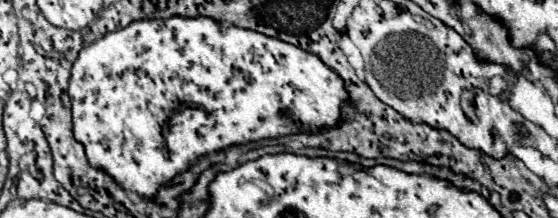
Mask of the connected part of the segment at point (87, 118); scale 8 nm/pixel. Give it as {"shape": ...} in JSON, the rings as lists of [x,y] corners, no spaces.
{"shape":[[[168,18],[168,20],[138,20],[132,22],[124,30],[116,30],[106,34],[104,38],[92,42],[88,48],[84,48],[74,66],[72,66],[72,80],[68,88],[70,100],[72,100],[72,118],[74,118],[74,136],[78,142],[84,144],[88,162],[96,168],[106,170],[114,180],[128,192],[136,192],[144,198],[154,196],[160,184],[170,182],[176,174],[190,168],[190,164],[200,158],[202,154],[210,154],[216,150],[224,150],[232,144],[246,144],[262,138],[276,138],[286,136],[292,132],[320,132],[324,126],[332,126],[340,120],[340,108],[344,100],[348,100],[348,92],[344,90],[342,78],[332,72],[318,56],[304,52],[302,48],[296,48],[292,44],[284,44],[282,40],[272,40],[268,36],[260,36],[258,32],[248,32],[242,28],[230,28],[226,34],[218,32],[218,24],[212,18],[196,18],[196,20],[184,20],[184,18]]]}

